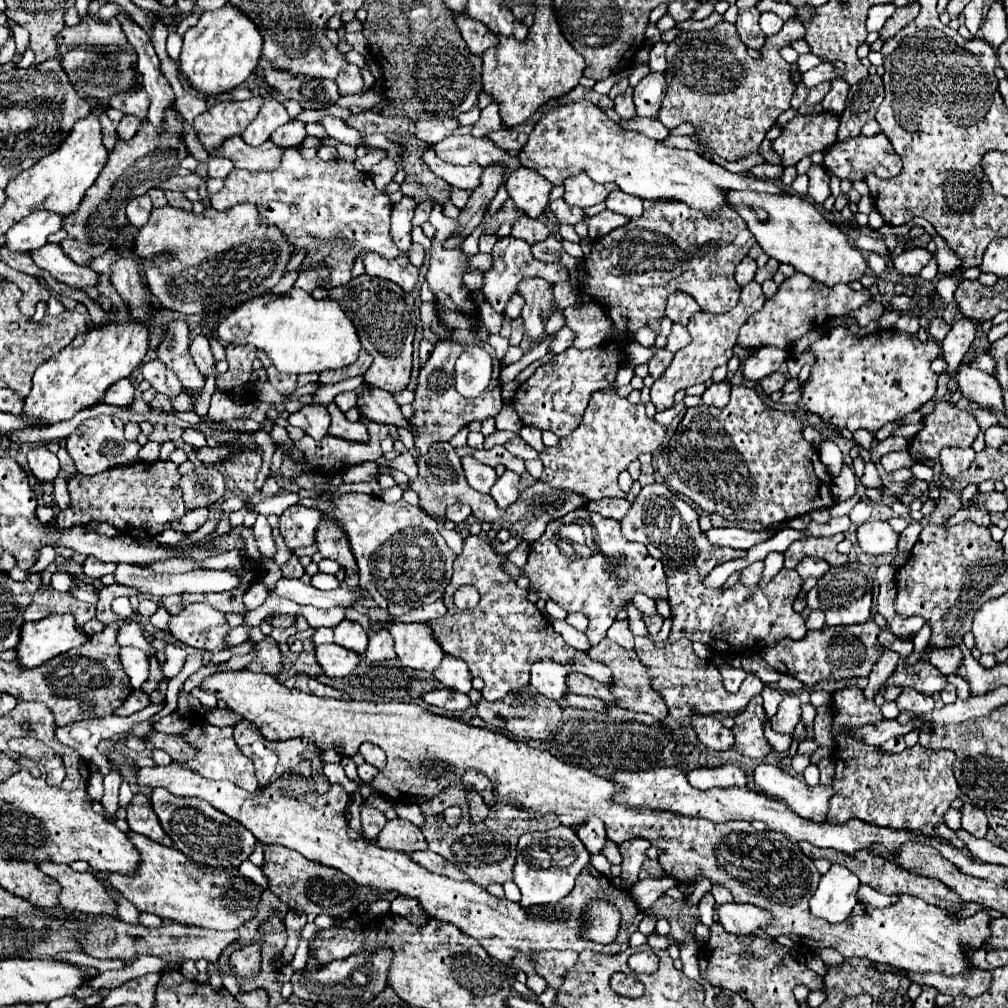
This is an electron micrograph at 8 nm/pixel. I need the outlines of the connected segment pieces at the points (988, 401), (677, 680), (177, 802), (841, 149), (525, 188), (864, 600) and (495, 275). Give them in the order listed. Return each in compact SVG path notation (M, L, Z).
M960 363L956 371L956 379L958 379L958 387L970 401L976 401L980 407L992 407L1004 411L998 379L994 379L992 375L976 367L970 367L968 363Z
M636 637L636 653L640 661L650 669L654 689L662 693L662 697L668 703L668 709L680 707L684 711L696 711L696 713L736 713L742 711L750 697L758 695L764 687L764 683L758 679L756 673L746 673L746 679L738 693L728 693L724 689L723 679L718 669L711 663L702 661L698 657L690 657L690 641L680 639L666 647L656 647L648 637Z
M152 791L150 801L154 813L162 823L162 829L170 835L174 845L196 863L210 867L238 867L254 851L254 835L244 825L202 799L176 797L170 791Z
M878 133L878 135L858 135L858 137L848 137L836 145L832 145L830 149L826 149L826 155L824 155L824 165L826 169L836 175L838 179L846 179L846 181L864 181L866 175L876 175L876 177L884 177L884 179L890 179L890 177L896 177L902 169L902 161L898 157L898 153L894 151L892 143L886 139L884 133Z
M526 167L514 169L506 179L506 189L512 201L532 219L544 213L552 187L554 185L546 181L536 169L526 169Z
M846 563L840 567L832 567L822 581L816 583L806 593L806 607L820 609L826 615L826 625L856 625L866 623L870 619L870 605L872 605L872 575L870 567L864 563Z
M512 235L498 239L498 243L492 249L492 255L494 255L494 269L484 275L484 287L482 287L482 291L484 291L486 301L496 309L496 313L504 311L510 295L516 291L518 283L524 281L524 279L542 277L542 279L546 279L550 283L558 283L558 281L570 279L568 277L568 269L564 265L560 265L560 263L542 263L542 261L534 259L534 255L530 251L530 245L524 243L522 239L512 237Z

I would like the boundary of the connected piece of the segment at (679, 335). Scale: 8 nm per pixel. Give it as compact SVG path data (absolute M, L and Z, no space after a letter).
M674 323L672 325L672 333L668 335L668 343L666 343L666 349L670 349L672 353L676 353L678 349L686 347L690 343L690 333L686 331L686 327Z

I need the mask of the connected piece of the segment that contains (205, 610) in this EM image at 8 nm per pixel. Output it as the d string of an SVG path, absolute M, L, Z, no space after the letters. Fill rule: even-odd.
M190 603L178 615L170 617L170 633L196 649L210 653L232 651L224 637L230 633L226 617L208 603Z

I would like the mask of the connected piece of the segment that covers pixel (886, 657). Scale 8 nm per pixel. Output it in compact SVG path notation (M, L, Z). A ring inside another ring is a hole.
M886 647L882 649L880 659L874 663L872 673L870 673L870 681L868 681L866 689L864 689L866 697L874 697L878 693L878 689L882 687L882 683L894 673L894 669L898 665L898 659L900 659L900 655L896 651L886 649Z

